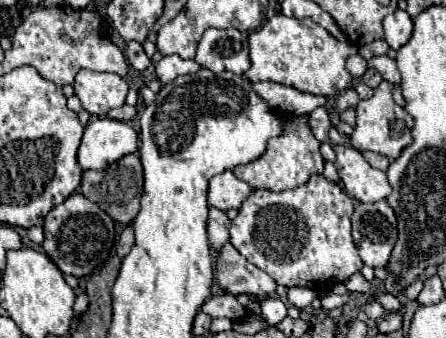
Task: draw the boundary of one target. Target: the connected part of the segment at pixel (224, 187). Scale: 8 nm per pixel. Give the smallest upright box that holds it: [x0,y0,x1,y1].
[208,169,252,211]

